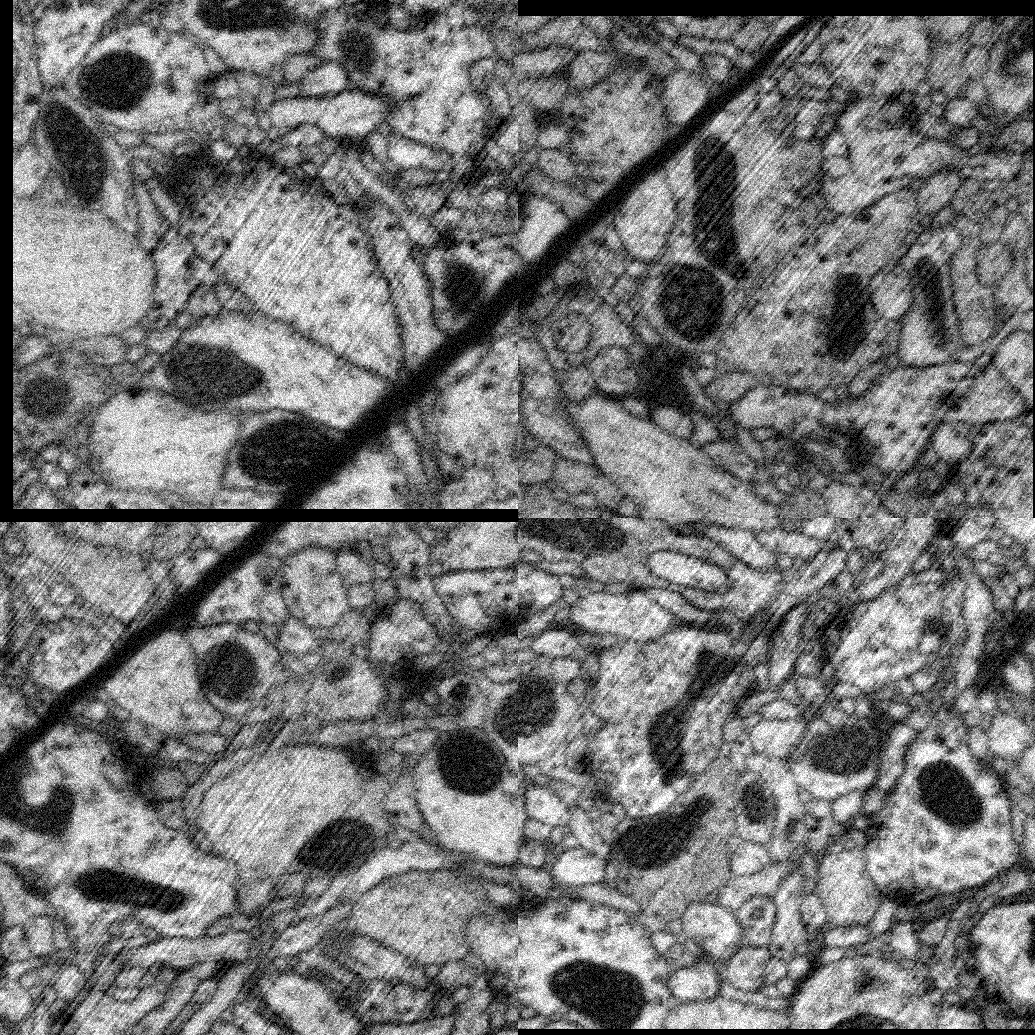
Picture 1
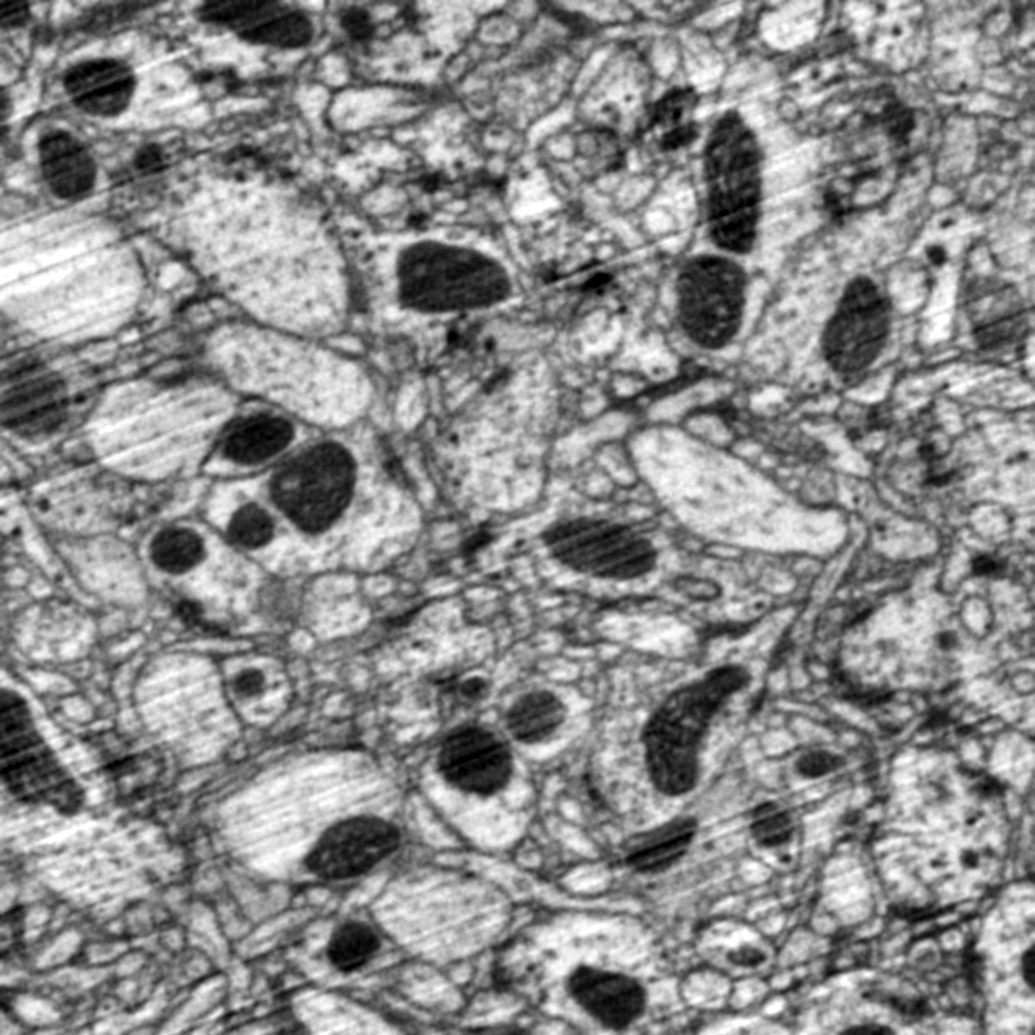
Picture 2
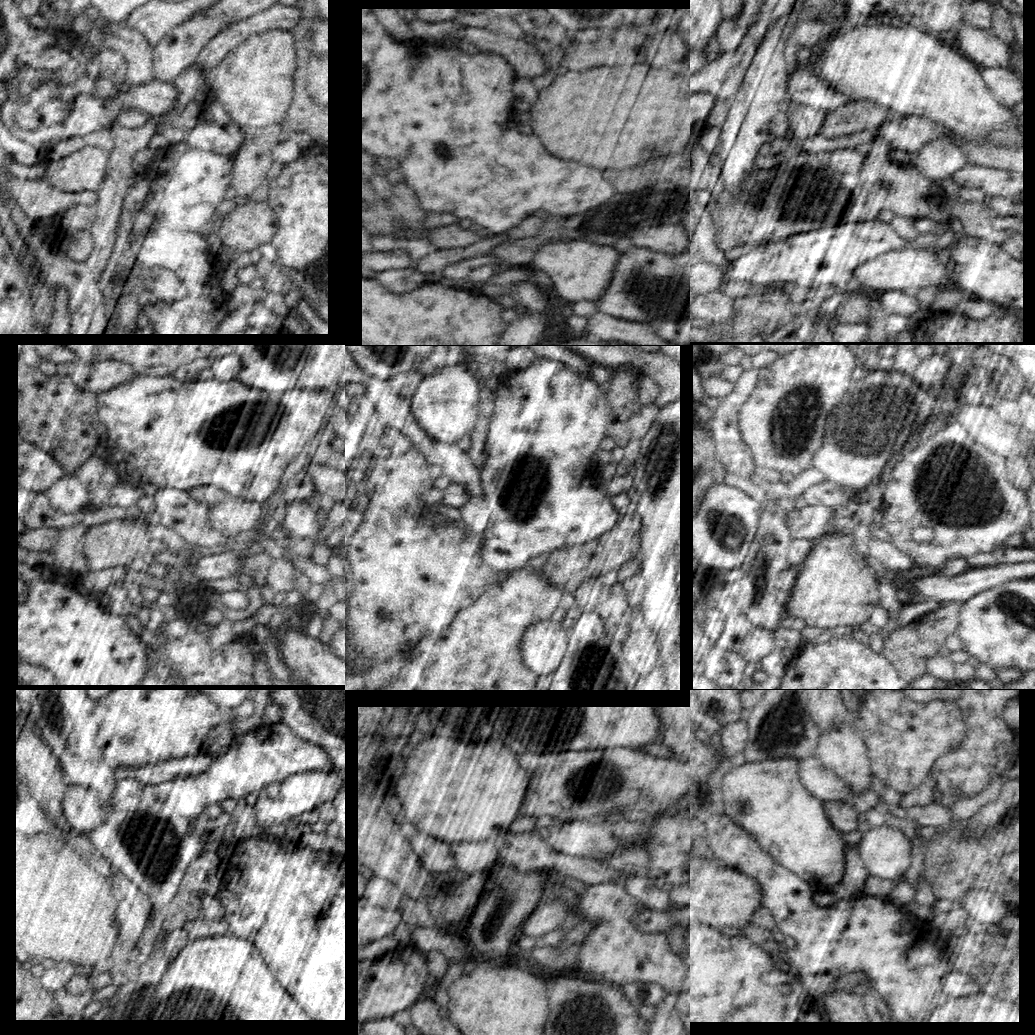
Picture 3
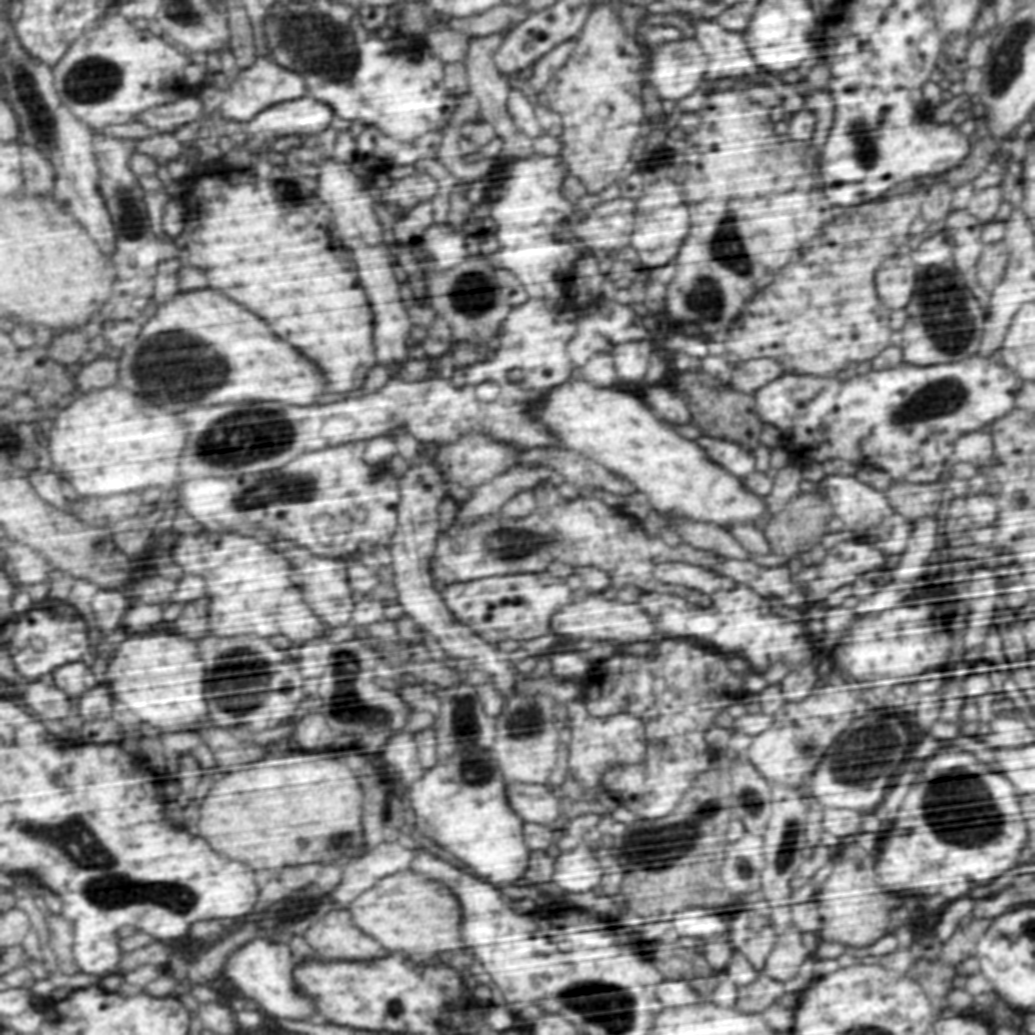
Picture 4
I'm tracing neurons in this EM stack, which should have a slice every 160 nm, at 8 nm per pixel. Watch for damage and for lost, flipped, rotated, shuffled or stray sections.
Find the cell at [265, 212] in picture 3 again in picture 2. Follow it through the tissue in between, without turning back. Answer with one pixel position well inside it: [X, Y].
[637, 188]

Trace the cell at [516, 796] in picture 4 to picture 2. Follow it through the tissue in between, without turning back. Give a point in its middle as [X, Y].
[574, 839]

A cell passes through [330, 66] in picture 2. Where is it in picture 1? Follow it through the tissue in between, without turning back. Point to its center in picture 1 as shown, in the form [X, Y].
[330, 78]

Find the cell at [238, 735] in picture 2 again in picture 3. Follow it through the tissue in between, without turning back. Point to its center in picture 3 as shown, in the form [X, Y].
[503, 1011]

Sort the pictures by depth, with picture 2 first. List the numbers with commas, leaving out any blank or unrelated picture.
2, 1, 4, 3

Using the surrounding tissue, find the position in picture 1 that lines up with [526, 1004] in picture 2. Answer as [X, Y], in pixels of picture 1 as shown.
[524, 996]

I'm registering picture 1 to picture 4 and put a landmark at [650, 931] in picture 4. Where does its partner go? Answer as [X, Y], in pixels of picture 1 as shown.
[648, 923]

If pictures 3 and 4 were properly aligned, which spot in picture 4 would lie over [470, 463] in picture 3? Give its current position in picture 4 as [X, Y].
[804, 102]

